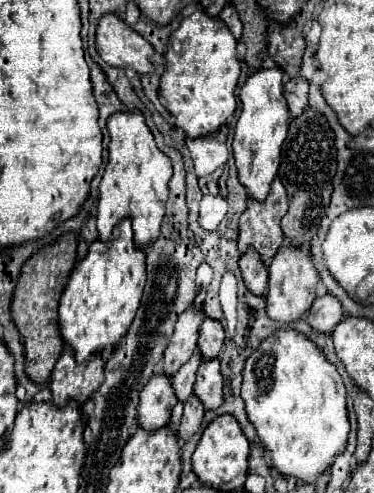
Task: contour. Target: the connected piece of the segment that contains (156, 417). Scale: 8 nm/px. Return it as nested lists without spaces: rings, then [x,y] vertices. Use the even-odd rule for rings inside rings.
[[[155,375],[147,387],[141,391],[141,401],[137,407],[137,421],[149,433],[155,433],[169,425],[171,409],[175,407],[177,397],[173,397],[171,379],[165,375]]]

